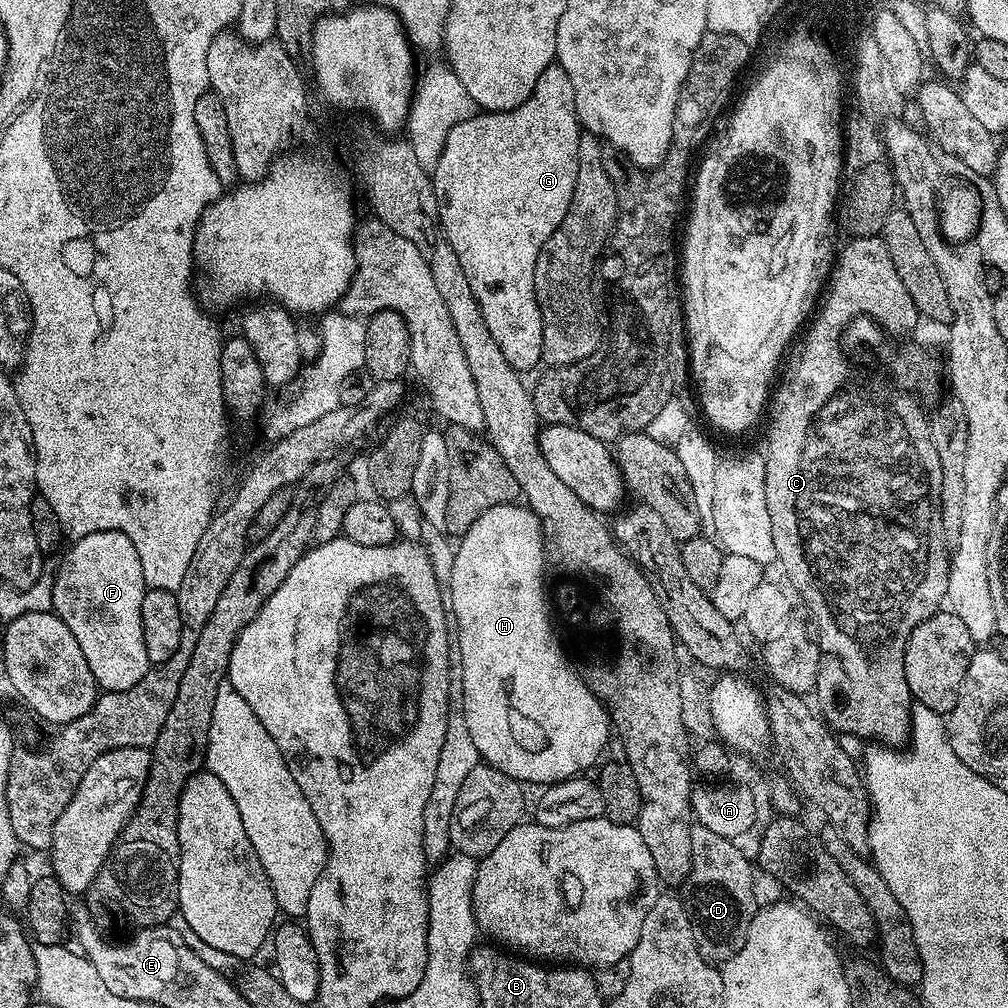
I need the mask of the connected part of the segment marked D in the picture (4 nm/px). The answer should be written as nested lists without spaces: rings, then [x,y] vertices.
[[[697,822],[690,830],[692,869],[682,885],[682,899],[688,910],[692,936],[698,950],[709,962],[729,960],[742,950],[752,919],[758,911],[752,864],[738,845],[735,839],[714,834]]]

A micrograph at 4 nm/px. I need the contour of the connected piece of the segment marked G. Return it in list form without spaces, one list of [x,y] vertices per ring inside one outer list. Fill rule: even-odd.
[[[552,63],[549,68],[542,70],[542,78],[538,78],[538,86],[514,110],[505,112],[485,112],[481,111],[475,116],[471,116],[466,122],[458,122],[454,130],[446,138],[446,146],[442,150],[442,158],[438,158],[438,166],[431,169],[432,188],[436,191],[436,205],[440,215],[440,229],[444,231],[444,237],[454,246],[454,254],[458,254],[458,262],[462,266],[462,274],[470,278],[470,290],[474,290],[474,298],[478,298],[478,306],[482,310],[482,318],[486,318],[486,330],[498,342],[498,350],[506,357],[506,362],[515,368],[517,372],[527,373],[527,368],[538,365],[544,359],[542,350],[542,314],[536,301],[536,291],[534,290],[534,266],[538,262],[540,247],[558,230],[562,218],[566,218],[566,210],[570,210],[570,202],[574,198],[574,186],[578,178],[578,142],[582,135],[580,120],[576,116],[576,103],[574,102],[574,86],[570,82],[570,74],[562,70],[560,65]]]

